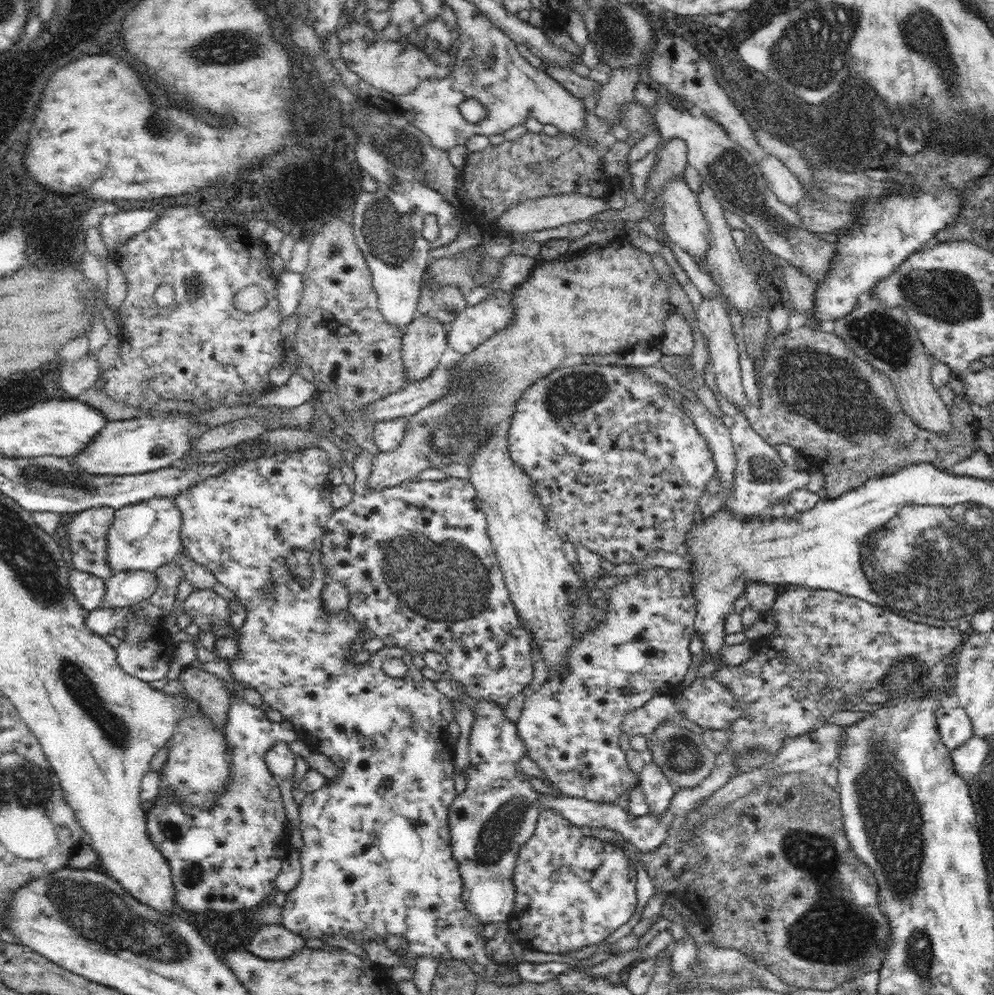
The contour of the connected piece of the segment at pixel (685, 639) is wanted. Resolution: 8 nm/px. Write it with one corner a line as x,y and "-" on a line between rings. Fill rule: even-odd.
657,566
656,568
648,569
643,579
623,581
617,583
615,586
606,588
603,592
600,604
604,606
604,610
606,611
604,622
600,622
600,624
596,626
596,630
590,630
588,634
582,634
582,636
572,640
572,644
568,646
568,650
566,650
564,654
564,664
558,666
558,668
550,667
546,682
540,684
534,692
527,695
522,716
520,716
517,724
520,736
524,739
526,745
528,745
528,755
530,755
530,759
535,761
537,765
543,769
545,776
549,779
550,784
554,786
554,788
560,789
564,796
579,796
580,798
586,798
588,800
614,803
614,800
618,798
618,792
622,792
624,786
635,787
638,784
634,774
628,769
624,752
622,752
617,745
619,742
618,738
621,735
622,720
629,711
646,705
656,696
673,696
675,694
678,684
683,681
686,672
688,672
688,667
692,662
690,642
692,642
692,636
697,634
695,627
697,610
694,604
694,597
692,597
692,583
690,583
690,572
688,568
672,568
669,570
665,566
-
628,687
633,687
638,692
633,696
626,696
623,694
623,689

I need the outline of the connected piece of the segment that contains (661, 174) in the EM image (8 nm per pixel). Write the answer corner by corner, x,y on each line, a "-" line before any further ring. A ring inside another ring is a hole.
674,136
666,143
667,145
661,154
659,164
650,181
655,186
657,194
659,192
657,187
662,182
666,182
674,174
683,174
684,168
687,166
686,141
678,136

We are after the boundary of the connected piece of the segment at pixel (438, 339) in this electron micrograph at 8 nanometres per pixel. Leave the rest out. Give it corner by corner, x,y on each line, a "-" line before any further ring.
417,309
403,332
404,363
410,381
433,372
449,346
448,327
441,318

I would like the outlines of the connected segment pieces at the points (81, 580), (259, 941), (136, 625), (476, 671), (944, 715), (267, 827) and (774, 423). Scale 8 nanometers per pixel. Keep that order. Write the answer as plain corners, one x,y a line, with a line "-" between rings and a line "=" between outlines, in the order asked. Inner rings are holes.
68,567
68,589
85,612
98,609
104,596
105,579
=
270,923
260,925
260,928
246,949
263,959
276,959
289,956
294,950
305,946
302,936
288,930
284,925
=
177,557
172,558
168,564
158,567
154,572
154,577
156,577
156,588
152,590
152,594
148,598
144,598
129,608
131,614
126,614
120,624
124,636
120,639
120,644
114,648
116,662
120,668
131,677
148,683
162,680
170,672
175,642
168,635
164,627
164,620
174,608
174,600
176,600
180,582
187,580
185,570
=
342,430
337,431
346,440
350,450
356,454
352,467
357,476
357,481
352,504
336,511
328,521
324,533
323,563
327,568
327,572
331,572
336,578
348,585
351,594
349,611
359,623
365,625
368,630
375,632
375,636
382,639
388,647
399,644
411,652
415,651
423,654
426,650
432,650
442,654
450,679
461,682
466,694
473,700
487,699
506,705
515,694
518,694
533,682
532,671
534,666
530,658
530,642
536,636
533,628
523,618
520,618
519,610
511,597
511,592
507,587
501,564
488,532
488,521
484,512
484,505
482,505
474,485
468,479
455,477
425,481
412,479
409,482
397,484
392,488
368,494
366,492
366,478
370,471
371,456
351,436
345,434
=
957,702
951,706
944,704
938,710
938,723
942,740
950,751
964,746
974,734
972,719
=
243,697
231,702
228,721
222,731
227,763
226,776
220,788
212,790
212,794
208,794
210,798
198,804
177,794
175,788
166,786
147,813
147,833
172,869
176,900
184,910
194,914
218,912
234,915
234,912
256,910
270,894
275,893
275,880
281,871
282,860
286,858
286,850
291,850
282,792
278,780
268,768
267,756
280,742
289,744
297,740
294,726
284,720
269,721
265,712
248,704
=
805,324
799,329
790,331
787,335
781,334
776,337
773,344
766,352
763,368
761,369
761,382
760,416
759,419
752,424
753,429
771,445
776,445
777,443
789,444
795,449
800,449
804,454
810,455
813,458
813,462
823,468
825,474
825,488
830,498
837,498
842,493
864,486
870,479
887,477
896,471
906,468
906,466
918,462
934,463
942,470
952,471
955,462
966,458
968,454
972,454
978,446
977,440
975,439
976,434
974,433
974,428
972,428
972,422
974,422
975,417
974,415
972,416
972,410
970,410
971,401
968,402
968,398
966,398
966,408
956,408
958,412
964,412
964,410
966,410
966,414
964,414
966,418
960,420
960,416
958,416
958,420
952,420
951,424
954,424
954,426
950,424
949,431
938,432
937,430
928,430
918,426
906,414
902,401
899,399
895,386
892,384
889,376
879,368
876,368
872,363
862,359
862,357
856,354
856,351
854,351
839,334
836,334
835,331
823,332
820,329
813,329
809,324

